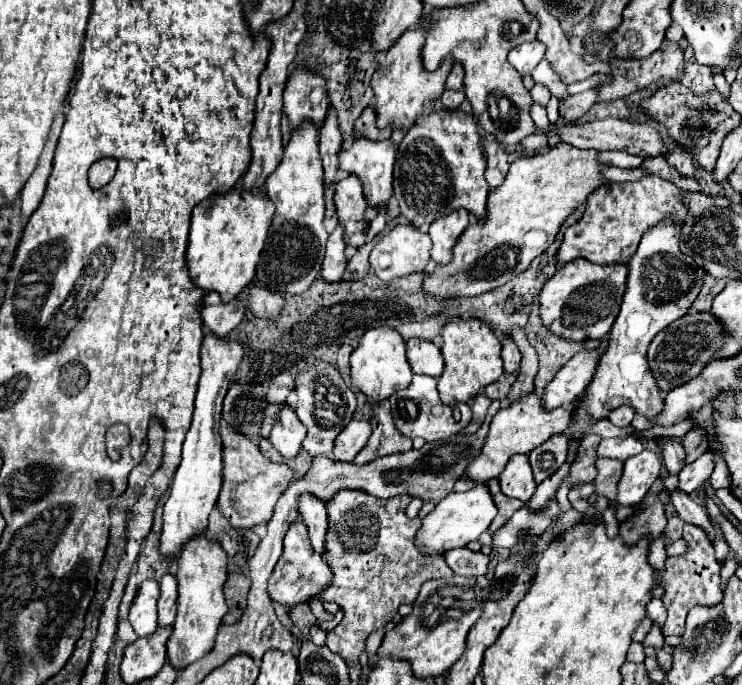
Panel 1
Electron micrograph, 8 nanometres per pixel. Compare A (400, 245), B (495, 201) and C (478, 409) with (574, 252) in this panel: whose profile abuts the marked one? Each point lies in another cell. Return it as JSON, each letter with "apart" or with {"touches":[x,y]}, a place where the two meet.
{"A":"apart","B":{"touches":[595,189]},"C":"apart"}

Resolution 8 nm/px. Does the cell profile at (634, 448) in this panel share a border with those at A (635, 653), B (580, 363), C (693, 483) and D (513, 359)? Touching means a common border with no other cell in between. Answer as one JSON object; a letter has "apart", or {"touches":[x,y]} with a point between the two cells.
{"A":"apart","B":"apart","C":"apart","D":"apart"}

